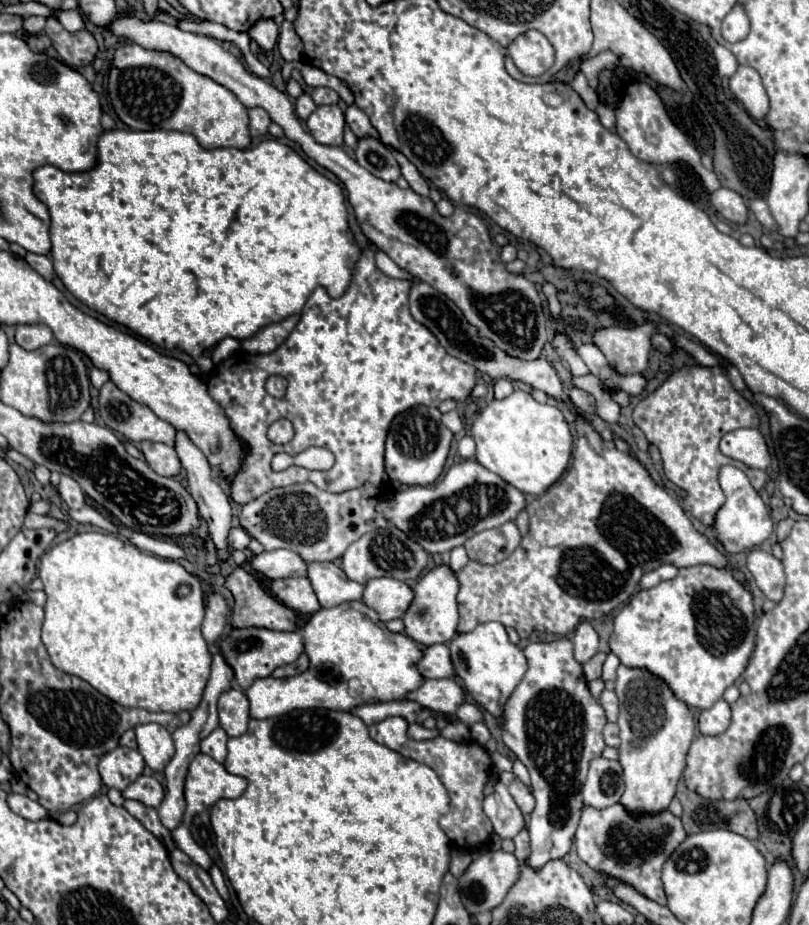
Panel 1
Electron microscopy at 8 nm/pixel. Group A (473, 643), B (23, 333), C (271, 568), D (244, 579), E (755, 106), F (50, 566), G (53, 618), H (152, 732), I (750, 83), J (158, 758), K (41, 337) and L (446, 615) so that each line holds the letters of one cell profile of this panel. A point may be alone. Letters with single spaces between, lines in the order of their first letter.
A
B K
C
D
E I
F G
H J
L

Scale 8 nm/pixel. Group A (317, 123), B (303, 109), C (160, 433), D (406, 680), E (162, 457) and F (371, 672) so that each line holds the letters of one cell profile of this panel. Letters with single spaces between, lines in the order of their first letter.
A
B
C
D F
E

